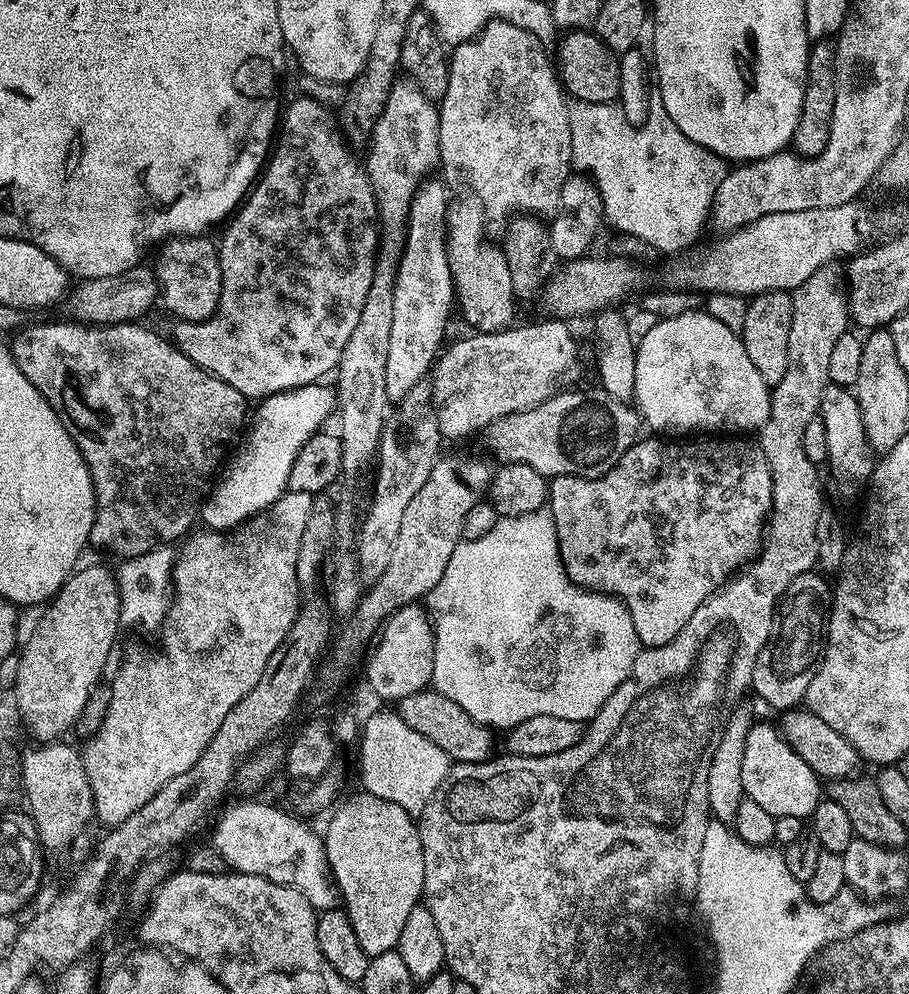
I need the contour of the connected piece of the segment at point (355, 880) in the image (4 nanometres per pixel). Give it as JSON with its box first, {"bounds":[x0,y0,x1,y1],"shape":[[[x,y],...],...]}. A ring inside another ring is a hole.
{"bounds":[322,792,425,958],"shape":[[[365,792],[348,799],[332,816],[326,834],[322,836],[331,879],[342,896],[355,938],[370,958],[395,949],[398,938],[410,911],[416,908],[423,897],[425,882],[425,859],[419,825],[415,817],[396,803],[386,802]]]}

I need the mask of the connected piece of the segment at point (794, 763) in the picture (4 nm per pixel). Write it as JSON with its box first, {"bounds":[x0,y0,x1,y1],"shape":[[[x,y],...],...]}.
{"bounds":[742,723,822,820],"shape":[[[753,723],[746,734],[746,746],[742,754],[742,786],[745,797],[772,816],[789,816],[804,820],[811,817],[822,799],[821,777],[803,758],[784,741],[784,735],[775,723]]]}

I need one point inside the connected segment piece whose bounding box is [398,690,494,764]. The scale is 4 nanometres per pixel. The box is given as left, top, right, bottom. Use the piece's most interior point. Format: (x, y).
(430, 713)

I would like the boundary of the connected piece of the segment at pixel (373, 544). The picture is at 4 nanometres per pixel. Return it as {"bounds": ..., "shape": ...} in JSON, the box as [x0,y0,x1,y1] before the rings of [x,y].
{"bounds":[354,382,442,585],"shape":[[[422,382],[393,407],[391,416],[384,422],[378,459],[374,464],[376,489],[372,492],[372,505],[369,506],[368,513],[359,521],[358,539],[355,541],[356,548],[354,547],[356,562],[365,585],[376,584],[378,578],[386,574],[386,566],[390,566],[394,545],[398,542],[402,518],[406,515],[406,506],[410,506],[414,494],[422,490],[426,478],[430,478],[434,462],[442,455],[440,417],[433,404],[431,383]]]}

